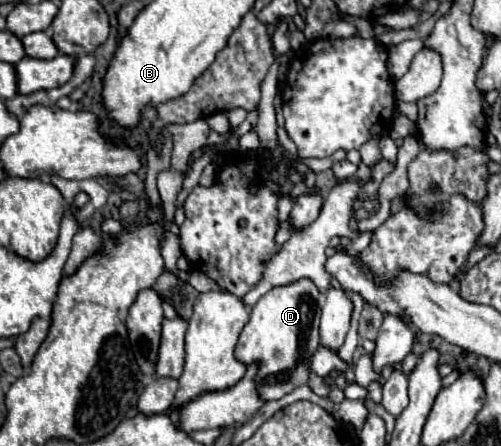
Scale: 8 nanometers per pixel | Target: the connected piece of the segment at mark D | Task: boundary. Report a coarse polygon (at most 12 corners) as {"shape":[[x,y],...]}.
{"shape":[[313,282],[269,290],[253,306],[235,356],[259,366],[257,390],[277,400],[301,384],[319,346]]}

